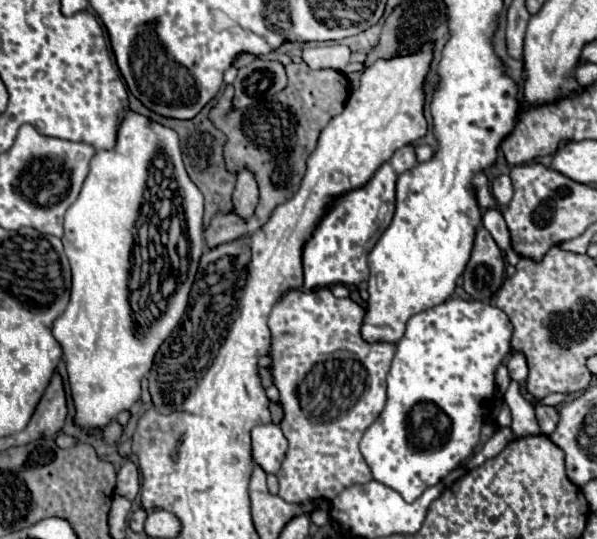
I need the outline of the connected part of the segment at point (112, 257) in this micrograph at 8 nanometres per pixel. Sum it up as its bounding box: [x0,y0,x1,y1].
[53,111,205,429]

